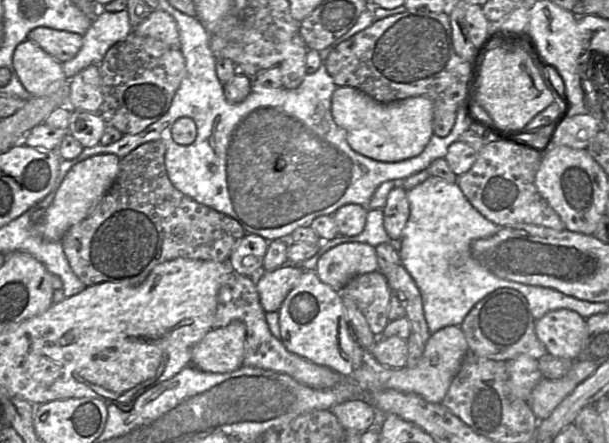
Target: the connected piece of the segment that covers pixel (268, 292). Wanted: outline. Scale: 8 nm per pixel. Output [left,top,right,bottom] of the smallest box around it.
[257,265,305,312]

